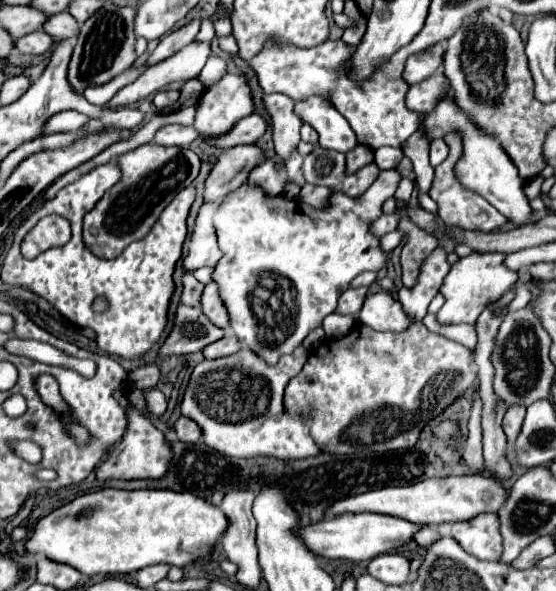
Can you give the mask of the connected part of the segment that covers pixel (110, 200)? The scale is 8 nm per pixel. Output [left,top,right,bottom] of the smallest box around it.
[84,143,200,259]

